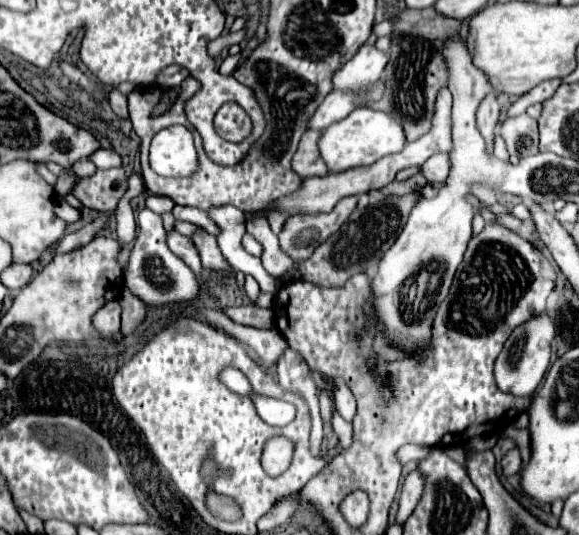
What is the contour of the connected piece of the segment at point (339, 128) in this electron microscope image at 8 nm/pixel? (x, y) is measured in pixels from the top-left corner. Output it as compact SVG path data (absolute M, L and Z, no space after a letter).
M371 108L353 110L353 114L349 114L341 122L325 128L317 142L319 154L321 158L325 158L329 172L341 172L341 170L349 170L355 166L373 164L387 154L401 152L403 146L405 146L405 134L403 134L401 124L395 122L389 114L371 110Z

